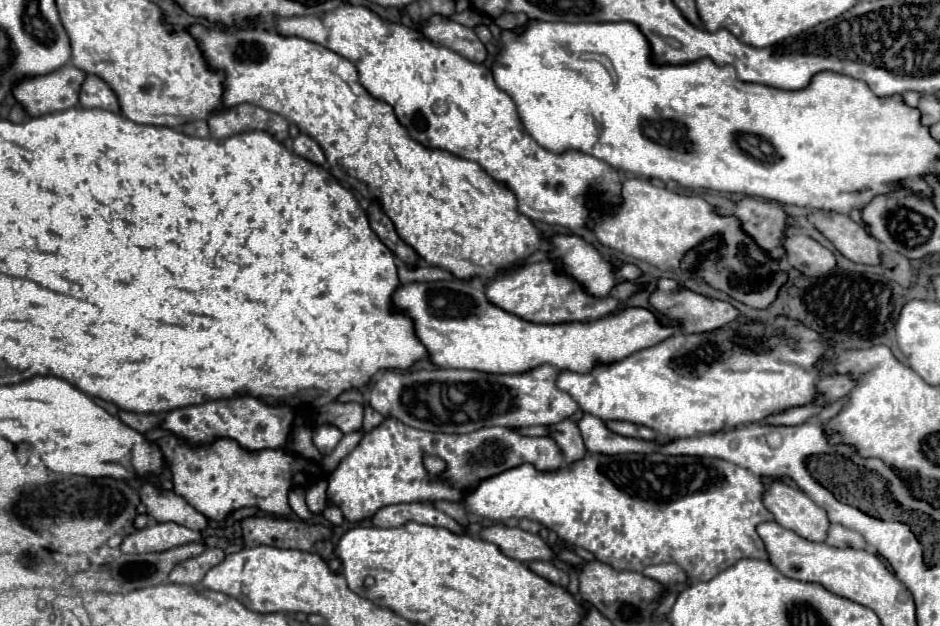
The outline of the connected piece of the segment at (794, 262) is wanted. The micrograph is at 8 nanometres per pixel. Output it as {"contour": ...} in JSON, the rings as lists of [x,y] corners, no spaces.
{"contour":[[[804,234],[786,236],[782,244],[786,248],[790,266],[800,270],[806,276],[822,276],[832,272],[838,266],[836,256],[828,248],[812,240],[810,236]]]}

